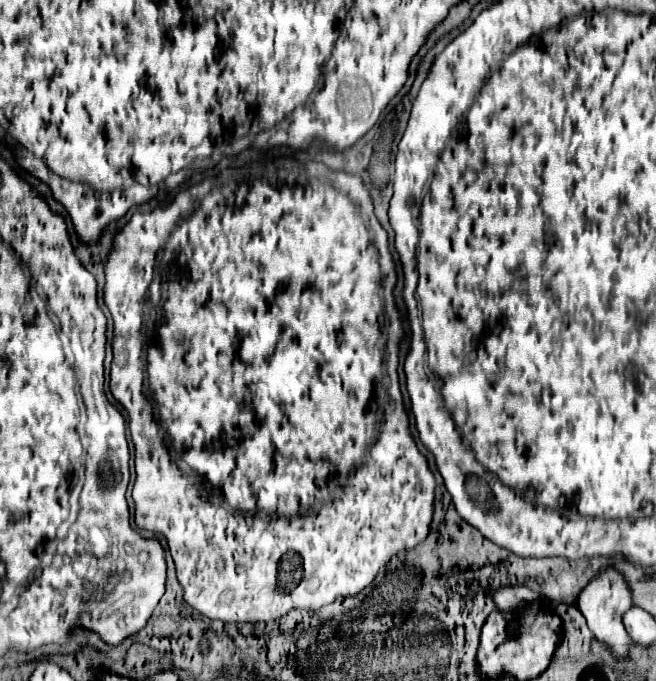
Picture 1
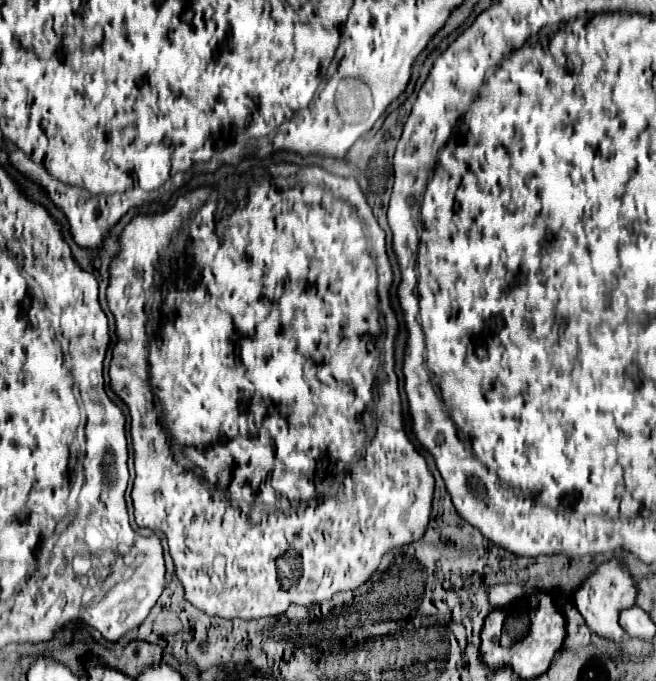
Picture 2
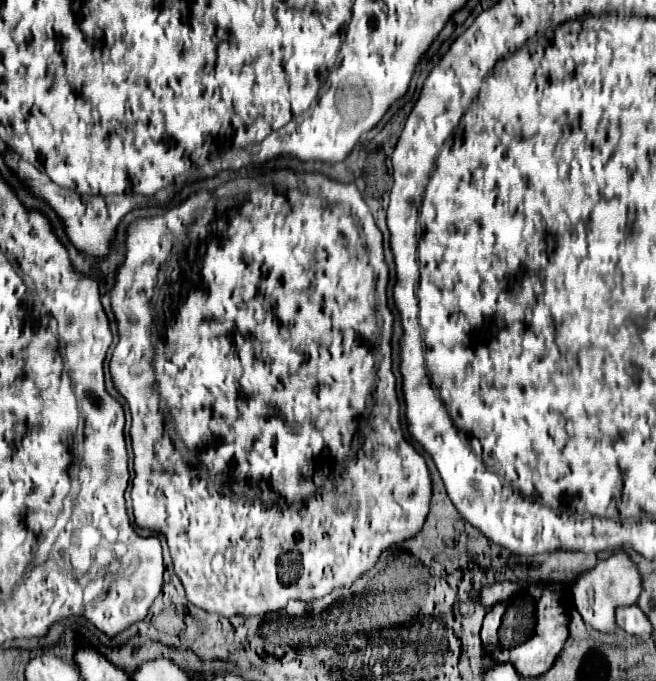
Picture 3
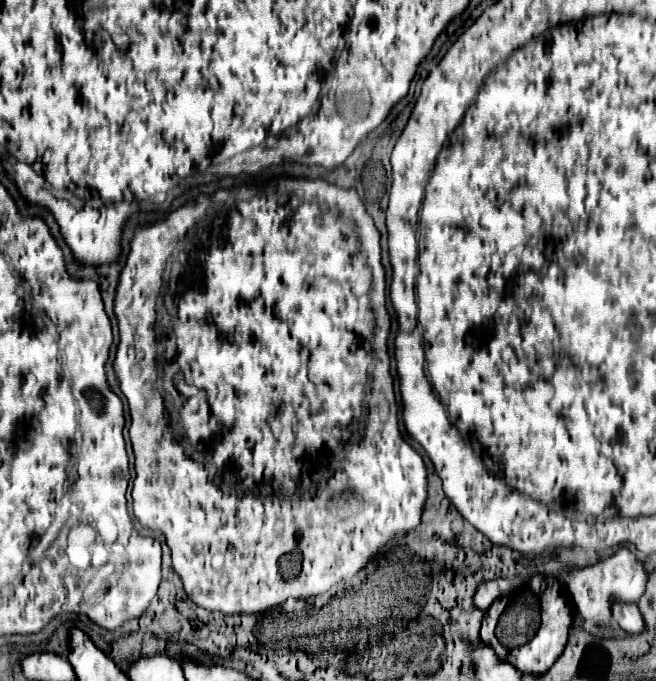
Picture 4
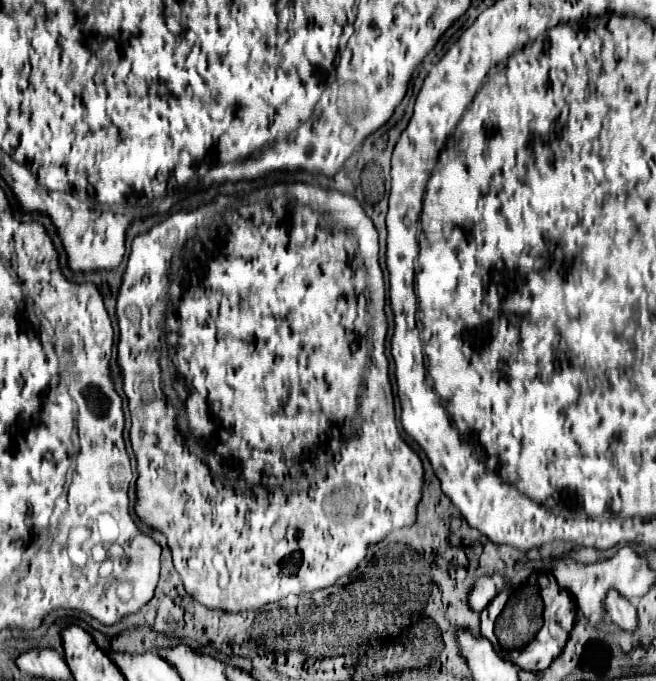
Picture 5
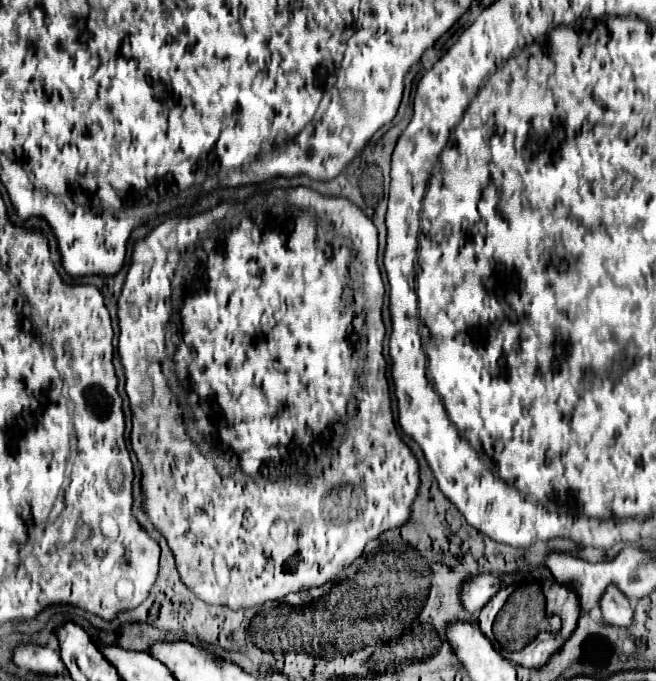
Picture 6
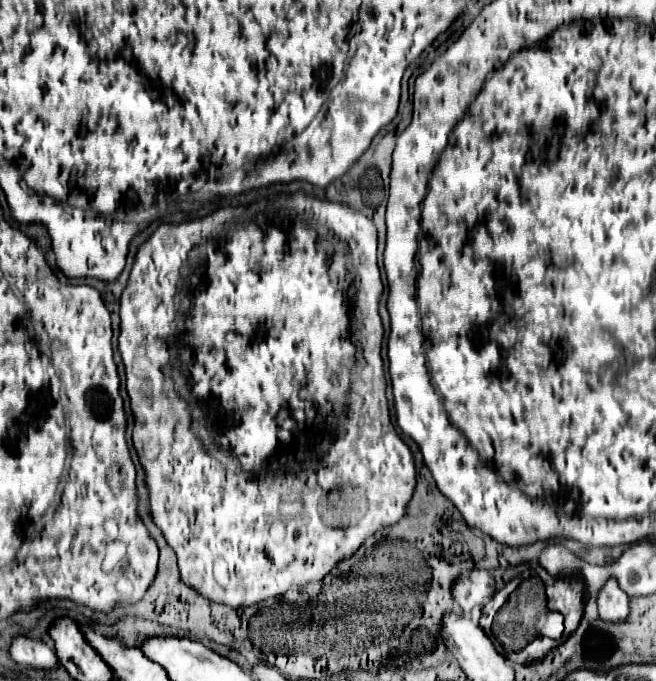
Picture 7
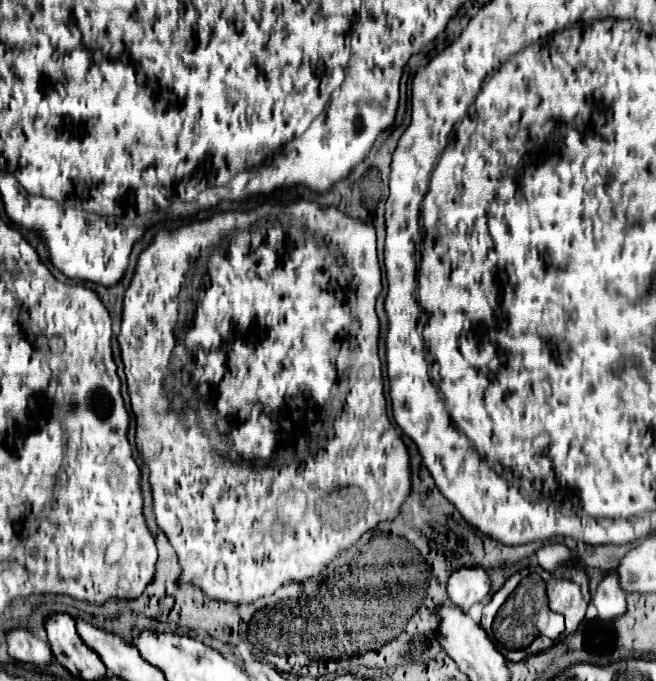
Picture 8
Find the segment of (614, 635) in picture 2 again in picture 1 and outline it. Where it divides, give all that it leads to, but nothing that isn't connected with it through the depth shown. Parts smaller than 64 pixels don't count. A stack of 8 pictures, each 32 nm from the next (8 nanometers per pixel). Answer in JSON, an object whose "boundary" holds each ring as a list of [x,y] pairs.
{"boundary":[[[606,566],[598,572],[598,576],[594,576],[586,588],[578,594],[576,600],[578,610],[582,612],[582,616],[588,622],[588,628],[592,630],[592,634],[604,642],[606,646],[612,648],[612,652],[622,660],[628,656],[628,646],[630,646],[630,636],[626,634],[624,626],[622,626],[622,614],[632,608],[632,588],[628,586],[628,580],[622,572],[618,572],[614,566]]]}

